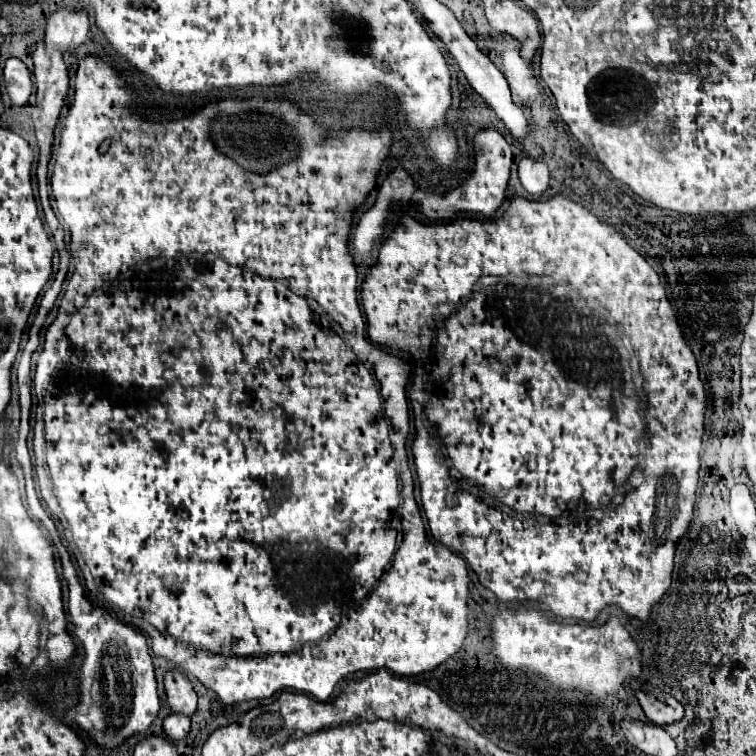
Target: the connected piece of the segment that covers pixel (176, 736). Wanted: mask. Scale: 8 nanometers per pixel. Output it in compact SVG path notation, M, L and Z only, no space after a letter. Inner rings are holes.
M173 713L163 721L163 731L165 731L165 737L169 741L173 741L173 743L183 741L189 735L189 719Z

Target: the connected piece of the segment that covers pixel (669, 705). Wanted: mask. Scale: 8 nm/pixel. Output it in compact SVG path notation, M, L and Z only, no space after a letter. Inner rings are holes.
M637 689L635 695L637 695L647 719L651 723L659 725L659 727L677 723L677 721L681 721L685 717L683 705L675 697L663 693L661 689L653 689L651 693L645 693L645 691Z

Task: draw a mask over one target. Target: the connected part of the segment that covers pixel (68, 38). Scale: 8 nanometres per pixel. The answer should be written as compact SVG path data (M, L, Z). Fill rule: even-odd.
M59 9L47 21L45 45L49 51L57 51L61 55L75 53L77 47L87 39L87 33L89 17L85 11Z

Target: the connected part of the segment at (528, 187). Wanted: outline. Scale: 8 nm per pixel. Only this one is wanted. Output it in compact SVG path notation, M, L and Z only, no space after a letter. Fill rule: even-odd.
M523 157L519 161L519 179L525 191L529 191L533 197L539 197L549 187L547 165L533 161L531 157Z

